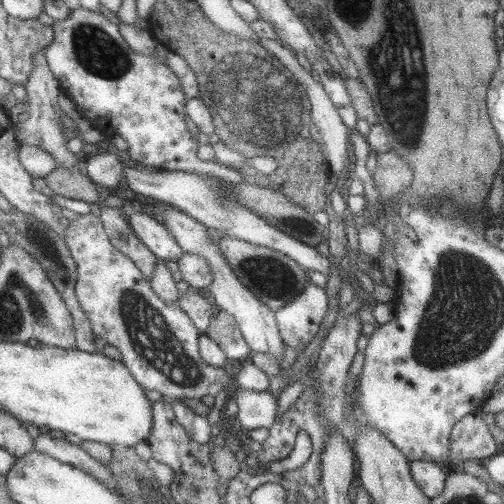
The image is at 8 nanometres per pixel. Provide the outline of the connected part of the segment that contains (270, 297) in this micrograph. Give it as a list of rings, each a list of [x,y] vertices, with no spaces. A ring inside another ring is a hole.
[[[222,236],[218,247],[232,272],[235,272],[236,278],[273,311],[290,304],[306,288],[309,281],[305,268],[272,248],[256,246],[230,236]]]

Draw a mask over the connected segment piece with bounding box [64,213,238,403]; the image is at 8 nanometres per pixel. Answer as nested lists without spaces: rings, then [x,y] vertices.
[[[87,213],[84,215],[78,215],[78,219],[71,221],[69,227],[66,229],[64,234],[66,245],[70,249],[72,258],[76,261],[77,264],[77,283],[75,284],[75,293],[78,297],[79,303],[83,308],[83,311],[86,313],[86,316],[91,322],[91,327],[93,333],[100,338],[105,338],[107,344],[112,344],[116,346],[122,354],[122,362],[124,366],[128,368],[130,374],[136,379],[138,384],[141,384],[142,387],[156,390],[160,392],[163,398],[170,402],[176,401],[178,398],[202,398],[209,394],[210,396],[215,397],[218,392],[225,392],[222,388],[226,388],[226,394],[230,397],[233,395],[234,390],[238,389],[236,385],[236,380],[226,373],[223,367],[220,366],[210,366],[207,362],[204,362],[204,359],[199,353],[199,343],[198,340],[201,337],[202,333],[196,328],[196,325],[192,322],[192,319],[180,308],[180,305],[177,302],[165,302],[160,296],[158,296],[151,287],[150,281],[146,280],[141,273],[141,270],[134,264],[133,260],[130,260],[128,256],[124,255],[122,252],[119,252],[111,243],[108,238],[107,232],[103,227],[102,219],[98,216],[95,216],[92,213]]]

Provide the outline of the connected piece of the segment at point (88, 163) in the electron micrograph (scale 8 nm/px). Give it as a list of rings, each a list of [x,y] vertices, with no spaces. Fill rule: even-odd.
[[[109,151],[85,158],[82,169],[92,182],[114,191],[118,182],[124,178],[122,159]]]

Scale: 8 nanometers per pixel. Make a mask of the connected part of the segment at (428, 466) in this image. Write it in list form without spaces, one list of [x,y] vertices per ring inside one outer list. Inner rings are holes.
[[[414,460],[409,462],[409,466],[412,478],[422,489],[425,496],[434,499],[442,495],[446,479],[452,471],[452,466],[439,465],[424,460]]]

